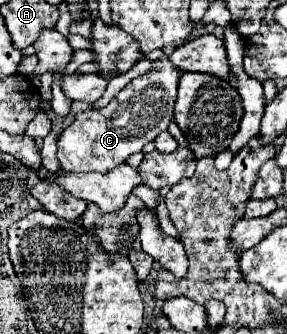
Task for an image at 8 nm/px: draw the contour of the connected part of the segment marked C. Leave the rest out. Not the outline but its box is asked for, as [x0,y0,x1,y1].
[57,56,183,172]

